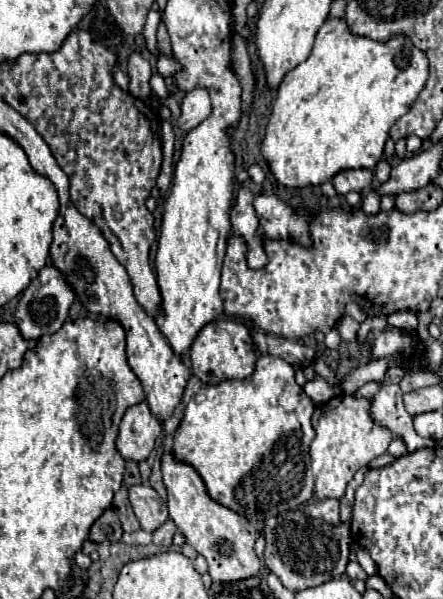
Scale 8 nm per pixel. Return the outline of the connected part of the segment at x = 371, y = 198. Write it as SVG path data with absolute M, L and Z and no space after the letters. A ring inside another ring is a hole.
M371 190L365 198L363 198L363 204L361 204L361 208L367 212L367 214L377 214L379 212L379 192L377 190Z

